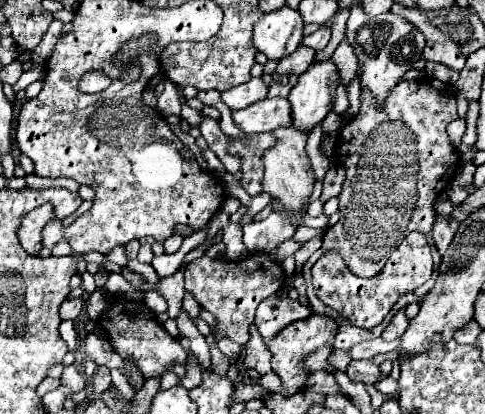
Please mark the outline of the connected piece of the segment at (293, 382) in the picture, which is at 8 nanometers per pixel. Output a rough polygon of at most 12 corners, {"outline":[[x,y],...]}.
{"outline":[[311,314],[281,330],[271,368],[285,396],[303,388],[303,356],[331,342],[337,326]]}

